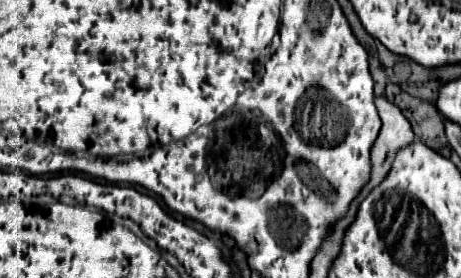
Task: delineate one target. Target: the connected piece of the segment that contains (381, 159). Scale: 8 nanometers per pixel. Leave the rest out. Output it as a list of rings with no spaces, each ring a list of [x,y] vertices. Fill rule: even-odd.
[[[385,95],[375,97],[375,105],[379,107],[381,131],[379,131],[379,137],[377,137],[377,141],[373,143],[373,149],[371,149],[371,179],[365,183],[361,193],[351,201],[351,205],[349,205],[351,209],[357,209],[363,195],[367,195],[369,189],[375,183],[379,183],[383,179],[383,175],[387,175],[397,149],[407,145],[415,137],[413,131],[411,131],[409,121],[401,113],[401,109],[397,105],[393,105]]]

